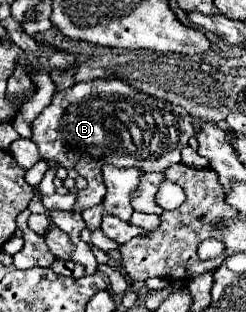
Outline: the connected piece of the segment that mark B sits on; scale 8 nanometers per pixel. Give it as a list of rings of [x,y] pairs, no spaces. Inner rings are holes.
[[[117,77],[107,79],[95,79],[95,81],[83,81],[77,83],[65,91],[57,91],[53,95],[53,101],[49,107],[43,109],[43,113],[33,121],[33,137],[35,145],[39,147],[43,157],[59,157],[61,163],[69,169],[75,169],[81,177],[87,179],[87,189],[77,191],[77,201],[71,211],[49,211],[49,219],[69,235],[73,241],[73,261],[85,265],[87,275],[91,275],[97,269],[95,255],[91,253],[89,245],[81,241],[83,231],[83,219],[81,213],[89,207],[95,207],[103,201],[105,195],[105,183],[101,175],[101,167],[105,163],[113,163],[115,167],[137,167],[141,171],[165,171],[167,167],[181,163],[181,149],[187,147],[189,139],[195,135],[193,121],[185,109],[179,105],[171,105],[167,101],[157,101],[149,95],[137,93],[137,89],[129,87],[125,81]],[[149,103],[149,113],[155,117],[157,133],[161,135],[159,145],[135,145],[127,121],[133,115],[133,109],[139,109],[139,105]]]

